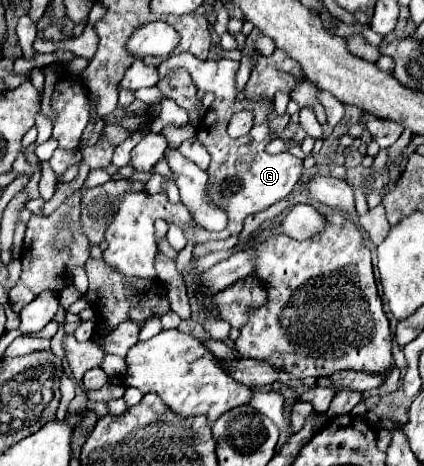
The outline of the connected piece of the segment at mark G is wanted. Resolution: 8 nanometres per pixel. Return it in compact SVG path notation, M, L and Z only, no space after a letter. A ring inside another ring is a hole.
M177 54L177 56L169 56L167 60L161 62L159 66L159 76L165 78L171 74L171 70L177 68L185 68L195 86L203 92L213 92L215 100L209 106L205 118L201 120L199 128L197 128L197 138L201 140L201 144L207 148L207 152L211 154L211 164L209 164L209 194L211 200L217 206L223 206L223 210L227 210L229 214L229 224L223 232L207 232L199 226L195 226L195 242L209 242L209 240L225 240L231 234L239 234L243 230L243 220L249 214L257 214L265 208L269 208L271 204L279 202L281 198L285 198L293 186L299 182L301 174L303 174L303 160L293 156L291 152L281 152L281 154L267 154L267 144L271 142L271 128L269 128L269 114L273 108L273 102L269 98L261 98L261 100L237 100L237 86L235 86L235 76L239 70L239 62L235 60L199 60L193 54ZM237 110L251 110L255 114L255 124L251 128L251 132L243 138L229 138L227 136L227 122L231 118L233 112Z

